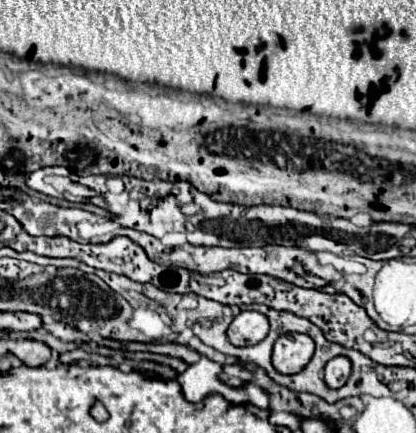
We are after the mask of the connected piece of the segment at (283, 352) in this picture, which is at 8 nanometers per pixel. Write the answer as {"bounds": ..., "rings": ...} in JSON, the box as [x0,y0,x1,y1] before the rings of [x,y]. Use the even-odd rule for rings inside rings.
{"bounds":[273,334,315,374],"rings":[[[283,334],[273,346],[273,366],[281,374],[295,374],[313,356],[315,342],[307,334]]]}

